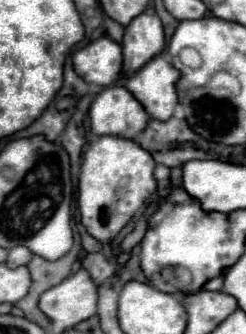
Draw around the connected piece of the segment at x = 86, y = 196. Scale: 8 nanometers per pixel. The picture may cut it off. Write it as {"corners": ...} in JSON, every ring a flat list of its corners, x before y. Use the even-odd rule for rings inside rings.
{"corners":[[98,137,84,153,80,179,78,179,78,209,82,215,82,225,88,235,92,235,100,245,114,241,122,227,130,221,138,209,144,209,156,191,152,155,144,151,138,143,122,137],[118,195,126,199,118,201]]}

